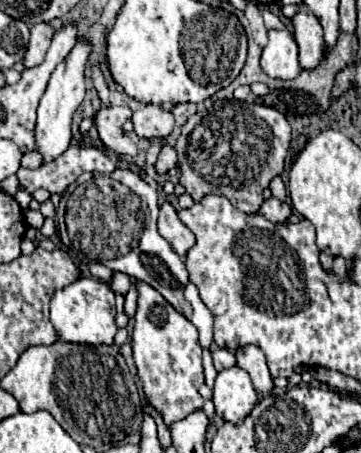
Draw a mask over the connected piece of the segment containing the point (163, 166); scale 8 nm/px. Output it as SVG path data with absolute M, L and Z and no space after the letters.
M164 146L160 156L158 156L158 162L156 162L156 170L158 172L168 172L168 168L176 166L176 150L174 146Z

